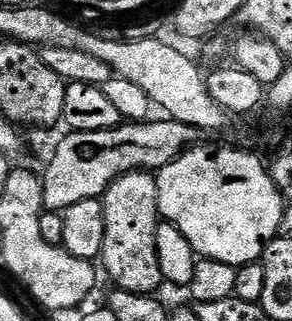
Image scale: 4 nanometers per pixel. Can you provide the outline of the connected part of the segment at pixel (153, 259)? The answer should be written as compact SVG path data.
M134 171L131 175L117 179L103 196L105 232L99 263L103 271L105 266L114 288L136 295L153 295L163 287L159 253L155 253L155 233L159 222L158 197L157 180L147 171Z

